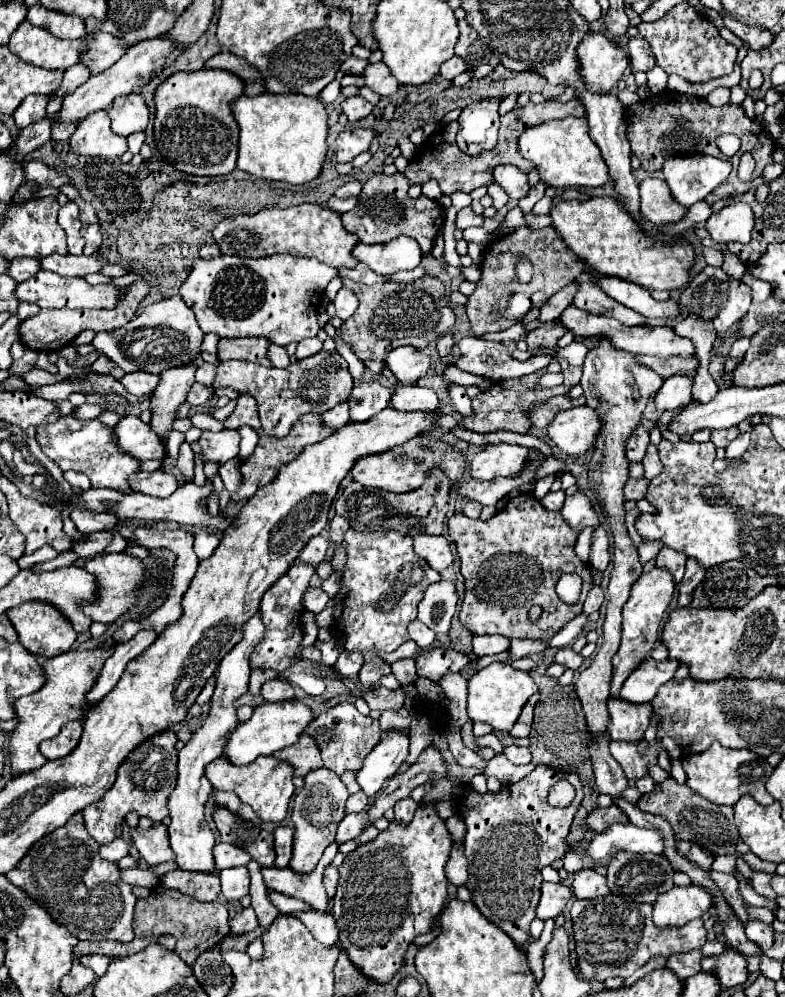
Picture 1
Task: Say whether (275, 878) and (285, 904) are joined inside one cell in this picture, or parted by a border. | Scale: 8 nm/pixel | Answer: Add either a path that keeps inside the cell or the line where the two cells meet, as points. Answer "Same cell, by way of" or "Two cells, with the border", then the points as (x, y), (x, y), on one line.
Two cells, with the border (268, 890), (278, 891), (283, 895), (288, 895), (289, 897), (295, 897), (295, 899), (300, 899), (301, 901), (308, 903), (310, 905), (310, 908)

